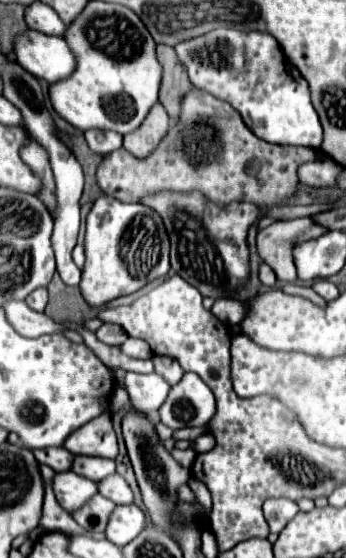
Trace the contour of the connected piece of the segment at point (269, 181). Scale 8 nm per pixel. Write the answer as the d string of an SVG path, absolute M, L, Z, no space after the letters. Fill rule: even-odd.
M194 86L180 102L178 120L170 122L170 130L162 138L162 144L158 144L150 156L138 160L120 148L102 160L96 178L106 194L122 202L138 202L142 196L160 190L200 190L216 204L234 200L276 204L294 194L298 184L296 170L310 160L318 160L312 148L278 146L260 140L228 102Z

